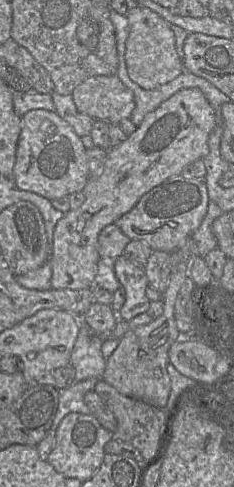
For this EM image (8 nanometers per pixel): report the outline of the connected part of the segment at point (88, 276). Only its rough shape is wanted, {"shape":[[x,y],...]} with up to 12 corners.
{"shape":[[197,88],[148,113],[57,222],[52,289],[94,286],[98,237],[209,154]]}

